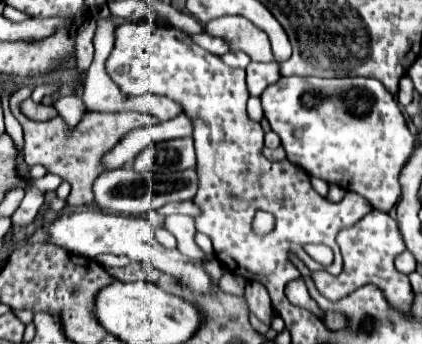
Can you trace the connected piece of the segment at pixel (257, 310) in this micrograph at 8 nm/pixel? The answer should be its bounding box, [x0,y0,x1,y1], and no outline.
[245,282,271,324]

